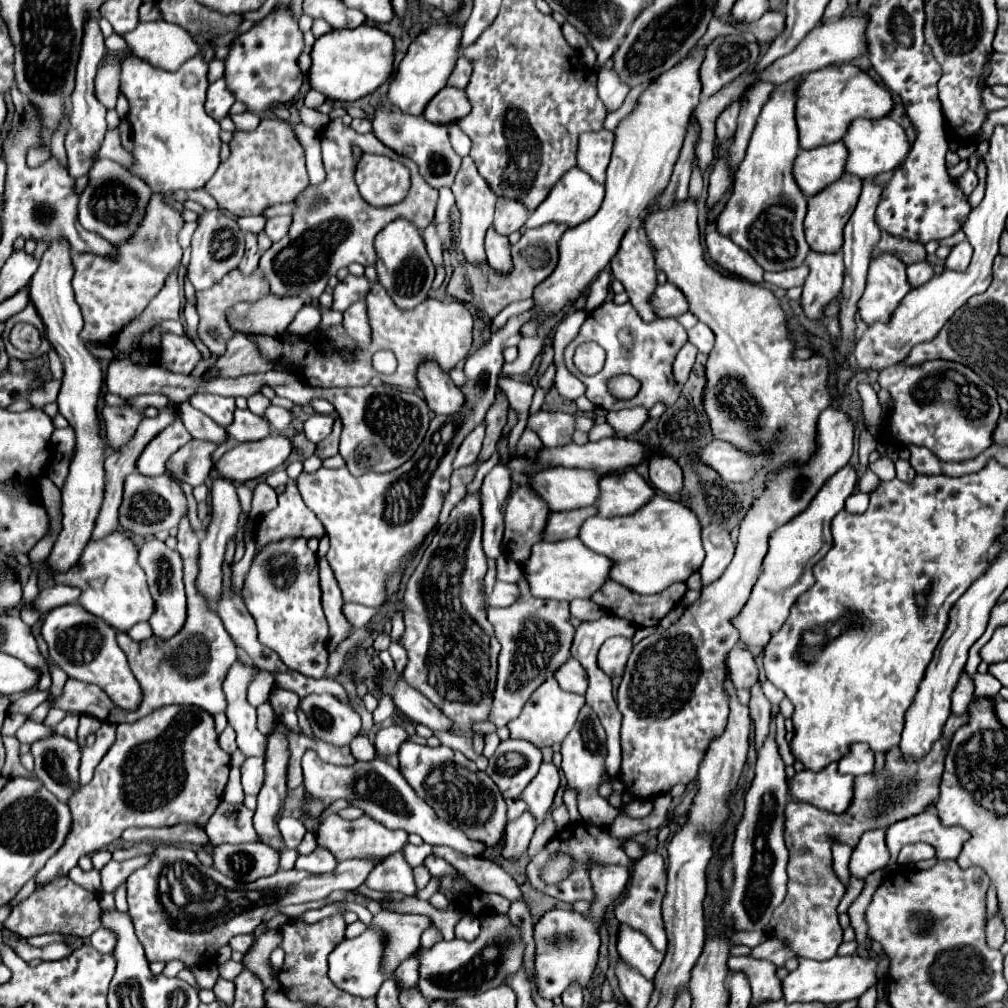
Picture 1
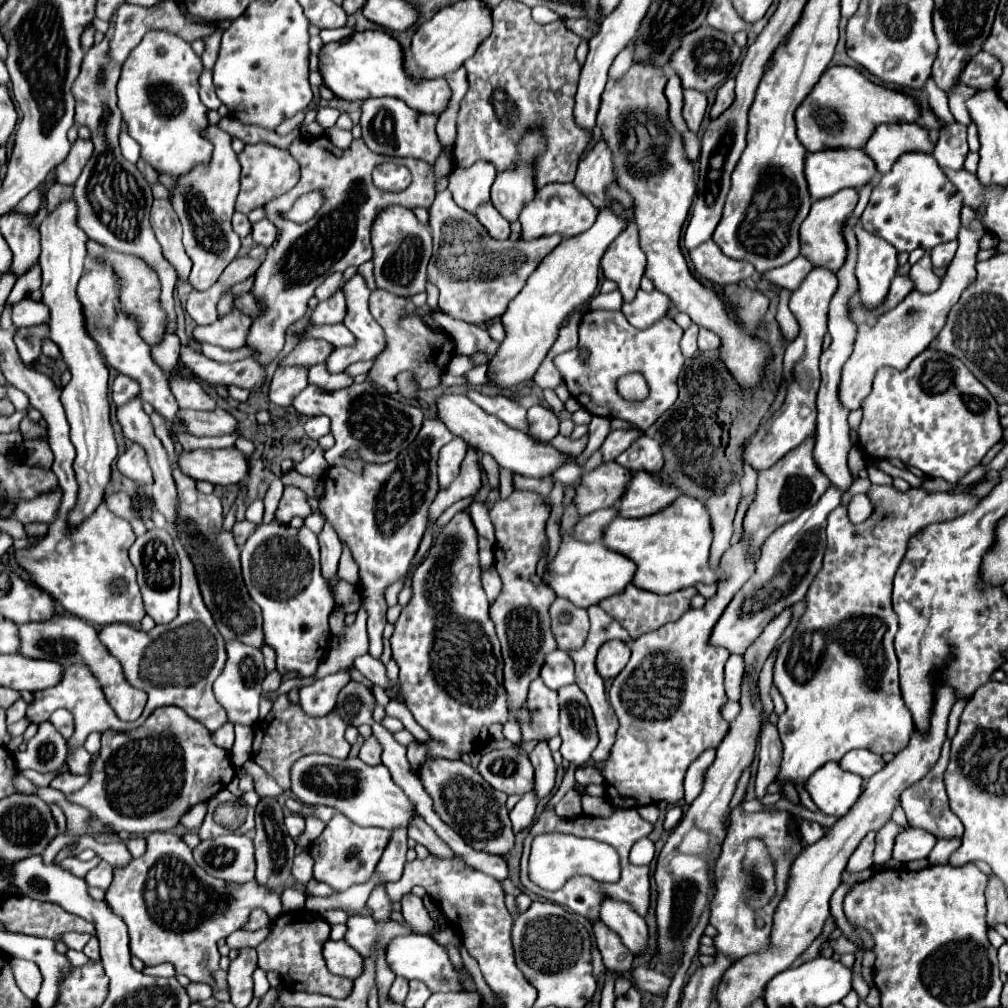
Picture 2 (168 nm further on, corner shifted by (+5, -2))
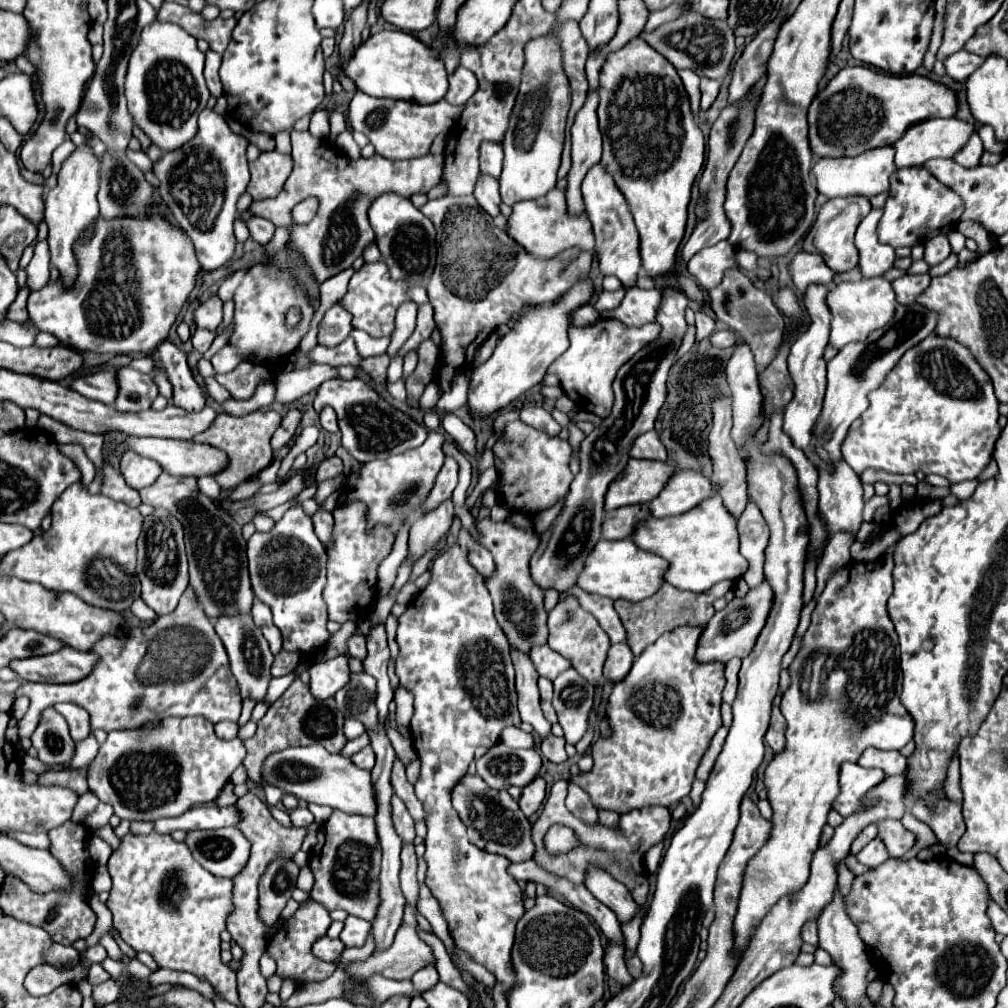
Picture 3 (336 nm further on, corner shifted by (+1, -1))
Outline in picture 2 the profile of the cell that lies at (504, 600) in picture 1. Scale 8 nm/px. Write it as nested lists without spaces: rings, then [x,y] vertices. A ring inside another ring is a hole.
[[[494,566],[482,570],[482,586],[484,586],[486,594],[488,594],[488,600],[494,602],[498,598],[500,590],[502,590],[502,582],[500,582],[500,576],[496,574]]]

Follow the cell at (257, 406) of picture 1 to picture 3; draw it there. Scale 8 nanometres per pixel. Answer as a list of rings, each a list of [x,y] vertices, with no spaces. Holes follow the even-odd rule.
[[[205,378],[204,382],[206,384],[207,394],[214,400],[222,403],[231,398],[231,394],[222,385],[220,385],[215,378]]]

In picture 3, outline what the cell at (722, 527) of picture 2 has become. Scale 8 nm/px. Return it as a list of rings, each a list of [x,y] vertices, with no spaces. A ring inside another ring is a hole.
[[[722,397],[718,401],[712,403],[714,409],[714,427],[710,433],[710,457],[714,463],[714,475],[712,475],[712,485],[716,485],[716,493],[722,497],[724,507],[728,509],[728,513],[732,513],[732,517],[740,517],[746,503],[748,503],[748,493],[746,493],[746,465],[738,455],[738,449],[730,437],[732,431],[732,407],[730,407],[730,399]]]

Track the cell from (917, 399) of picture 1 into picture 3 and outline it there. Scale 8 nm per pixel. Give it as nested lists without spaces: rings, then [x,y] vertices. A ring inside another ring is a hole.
[[[930,335],[916,347],[908,349],[886,381],[868,393],[868,401],[870,405],[860,417],[862,425],[858,429],[850,429],[842,445],[844,461],[852,465],[856,473],[862,473],[866,467],[878,467],[890,473],[922,471],[924,475],[942,475],[952,485],[976,479],[988,465],[1002,433],[1002,427],[998,425],[998,399],[990,377],[964,345],[948,337]]]

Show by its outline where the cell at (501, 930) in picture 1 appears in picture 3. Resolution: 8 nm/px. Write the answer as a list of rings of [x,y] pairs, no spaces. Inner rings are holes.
[[[406,907],[404,911],[404,923],[400,925],[400,929],[396,931],[394,943],[390,949],[382,951],[382,953],[374,953],[372,957],[368,957],[364,963],[354,963],[348,967],[348,973],[354,977],[368,977],[372,973],[382,973],[388,979],[396,979],[396,981],[404,981],[410,979],[418,969],[424,969],[426,965],[436,965],[436,957],[432,953],[432,947],[426,945],[424,941],[420,941],[418,933],[416,933],[416,921],[414,921],[414,907]]]

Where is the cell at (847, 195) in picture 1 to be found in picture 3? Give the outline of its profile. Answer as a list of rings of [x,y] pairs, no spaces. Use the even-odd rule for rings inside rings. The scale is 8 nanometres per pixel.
[[[860,195],[836,197],[836,199],[826,201],[820,207],[814,225],[812,225],[812,229],[808,231],[808,235],[804,239],[804,251],[822,255],[824,261],[826,261],[826,265],[832,267],[836,273],[854,269],[858,265],[858,249],[854,245],[854,231],[856,231],[858,223],[868,215],[870,209],[872,207],[870,207],[868,199],[860,197]]]

